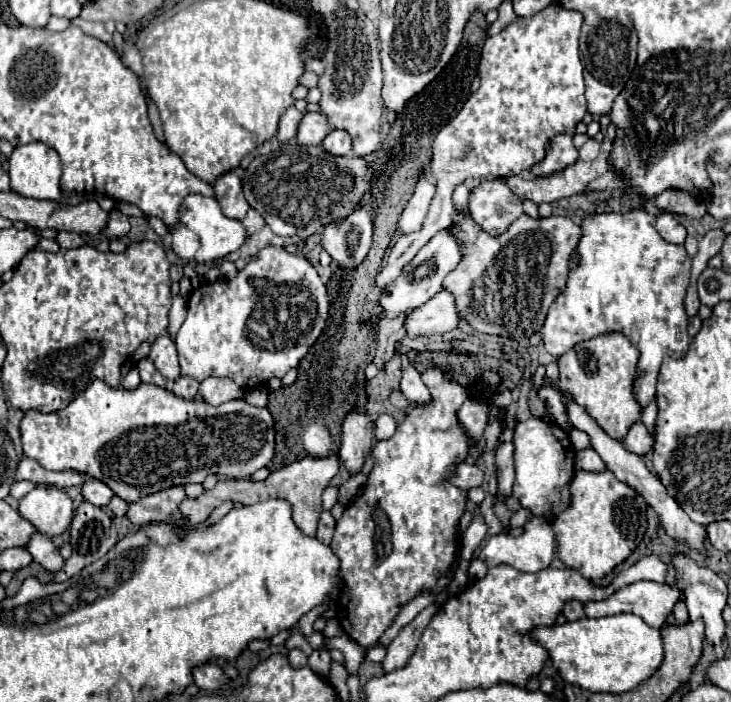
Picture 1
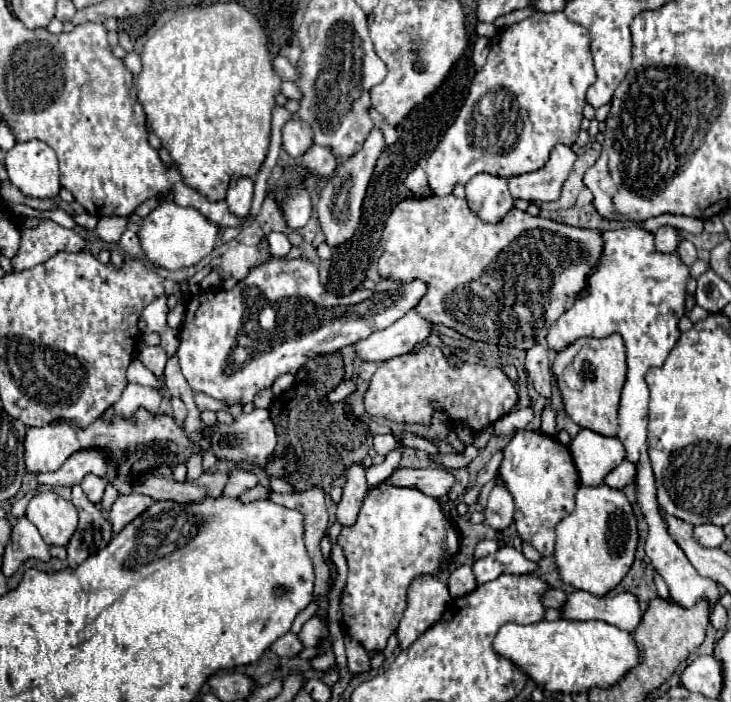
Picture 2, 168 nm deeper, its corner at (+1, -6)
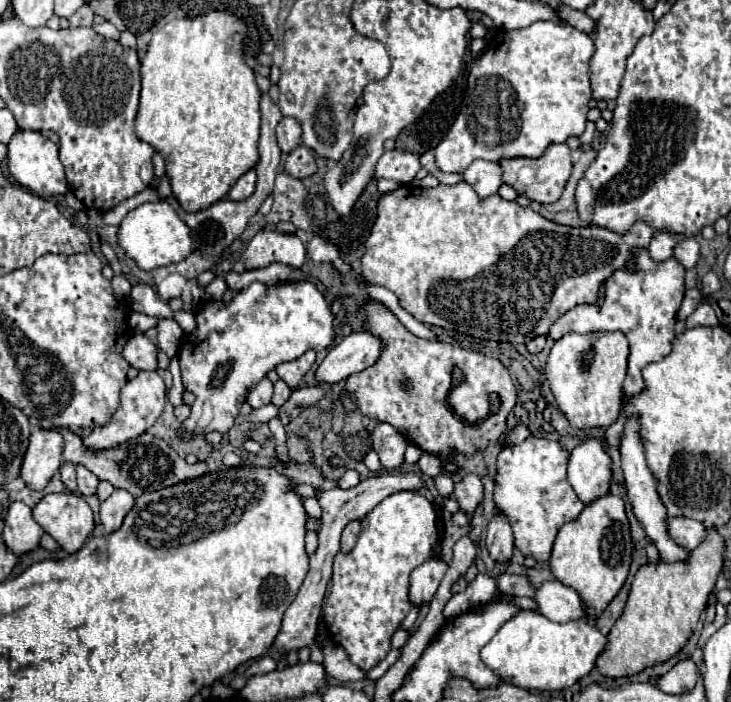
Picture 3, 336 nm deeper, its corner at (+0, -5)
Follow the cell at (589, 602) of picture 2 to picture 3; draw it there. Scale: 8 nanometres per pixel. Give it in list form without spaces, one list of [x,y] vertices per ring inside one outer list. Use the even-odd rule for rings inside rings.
[[[547,580],[535,590],[537,610],[553,622],[569,622],[585,618],[583,602],[573,588],[563,586],[559,580]]]

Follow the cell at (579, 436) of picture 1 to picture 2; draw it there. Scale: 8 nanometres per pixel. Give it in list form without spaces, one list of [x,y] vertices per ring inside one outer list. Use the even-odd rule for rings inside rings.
[[[580,429],[570,443],[570,453],[582,485],[602,485],[604,475],[624,461],[624,445],[618,437],[604,437]]]

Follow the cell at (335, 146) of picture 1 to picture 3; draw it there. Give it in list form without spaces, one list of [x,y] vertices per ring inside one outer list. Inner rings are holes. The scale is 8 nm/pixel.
[[[297,146],[293,148],[289,154],[287,154],[287,160],[285,160],[285,172],[293,178],[307,178],[311,176],[313,172],[317,170],[317,164],[315,164],[315,156],[313,152],[307,148],[307,146]]]

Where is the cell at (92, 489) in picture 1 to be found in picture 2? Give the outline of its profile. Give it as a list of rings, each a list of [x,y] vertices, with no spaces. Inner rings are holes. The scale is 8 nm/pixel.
[[[86,475],[86,477],[82,479],[80,485],[82,485],[82,491],[86,493],[88,501],[100,503],[100,499],[102,499],[102,495],[104,495],[104,489],[106,489],[108,481],[102,479],[102,477],[96,477],[96,475]]]

